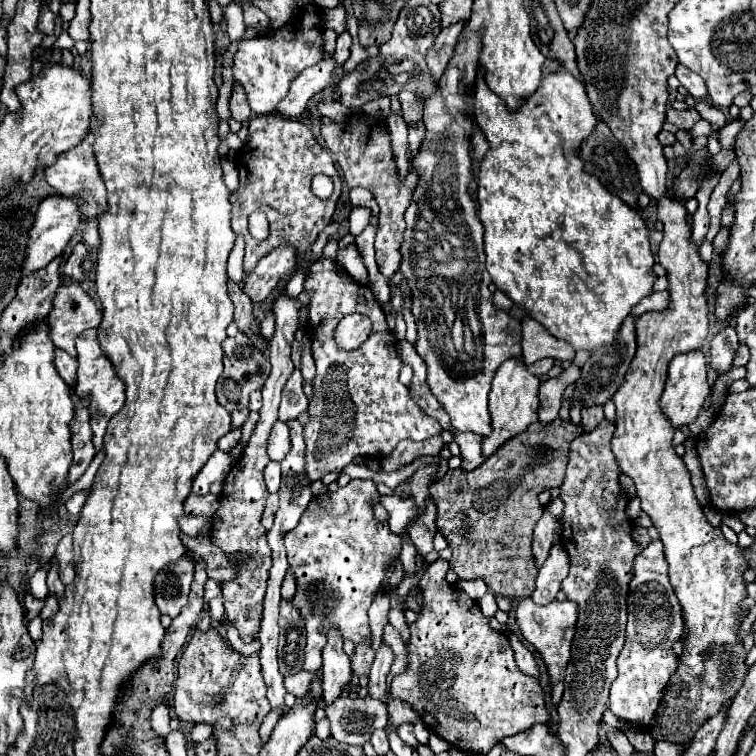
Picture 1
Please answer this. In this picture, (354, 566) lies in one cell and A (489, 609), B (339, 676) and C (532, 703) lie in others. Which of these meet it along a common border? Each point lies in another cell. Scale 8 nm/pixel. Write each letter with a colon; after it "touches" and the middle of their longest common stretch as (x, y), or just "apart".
A: apart
B: touches (326, 641)
C: apart

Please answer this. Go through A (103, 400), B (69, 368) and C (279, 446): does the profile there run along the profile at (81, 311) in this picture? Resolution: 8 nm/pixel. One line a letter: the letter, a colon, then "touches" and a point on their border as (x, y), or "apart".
A: touches (78, 336)
B: touches (66, 352)
C: apart

